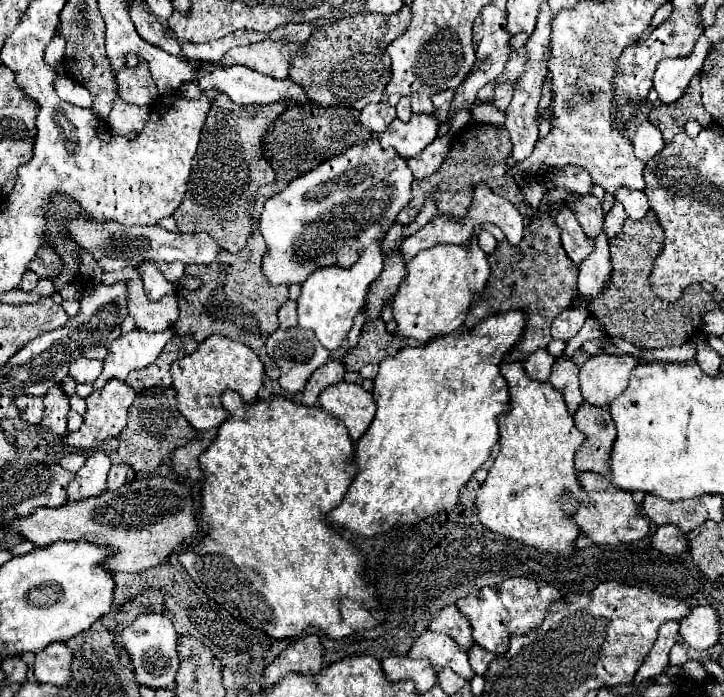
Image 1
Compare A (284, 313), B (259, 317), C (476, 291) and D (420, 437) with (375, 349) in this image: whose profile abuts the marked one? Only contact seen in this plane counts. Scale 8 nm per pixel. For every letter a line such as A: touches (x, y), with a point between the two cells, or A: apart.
A: apart
B: apart
C: touches (408, 336)
D: touches (397, 351)

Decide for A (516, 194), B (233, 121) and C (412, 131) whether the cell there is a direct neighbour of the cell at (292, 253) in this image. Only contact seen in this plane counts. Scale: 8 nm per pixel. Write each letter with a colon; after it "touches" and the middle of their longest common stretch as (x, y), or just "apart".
A: touches (402, 209)
B: touches (262, 210)
C: touches (390, 147)

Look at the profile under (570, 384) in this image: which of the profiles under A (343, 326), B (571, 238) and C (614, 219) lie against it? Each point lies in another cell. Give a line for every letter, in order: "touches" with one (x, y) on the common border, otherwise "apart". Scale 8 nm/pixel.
A: apart
B: apart
C: apart

